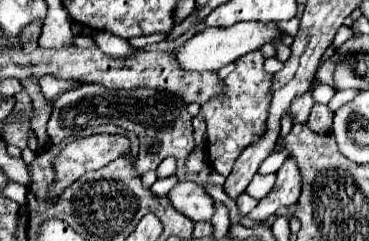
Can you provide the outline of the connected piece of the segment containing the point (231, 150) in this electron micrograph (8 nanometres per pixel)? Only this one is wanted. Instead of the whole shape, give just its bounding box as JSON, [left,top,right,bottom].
[200,50,272,176]

